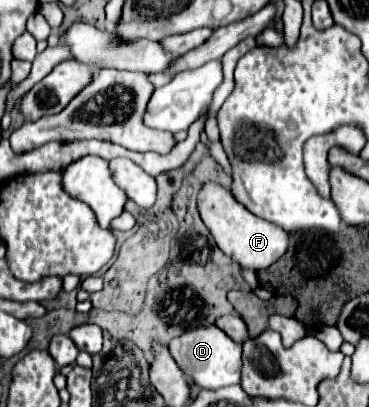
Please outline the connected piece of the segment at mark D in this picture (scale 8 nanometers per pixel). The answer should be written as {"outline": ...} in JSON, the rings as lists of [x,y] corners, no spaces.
{"outline":[[[206,327],[186,331],[182,337],[170,343],[170,353],[174,361],[184,369],[188,381],[198,389],[222,389],[228,385],[240,385],[240,365],[242,347],[234,343],[222,329]]]}

